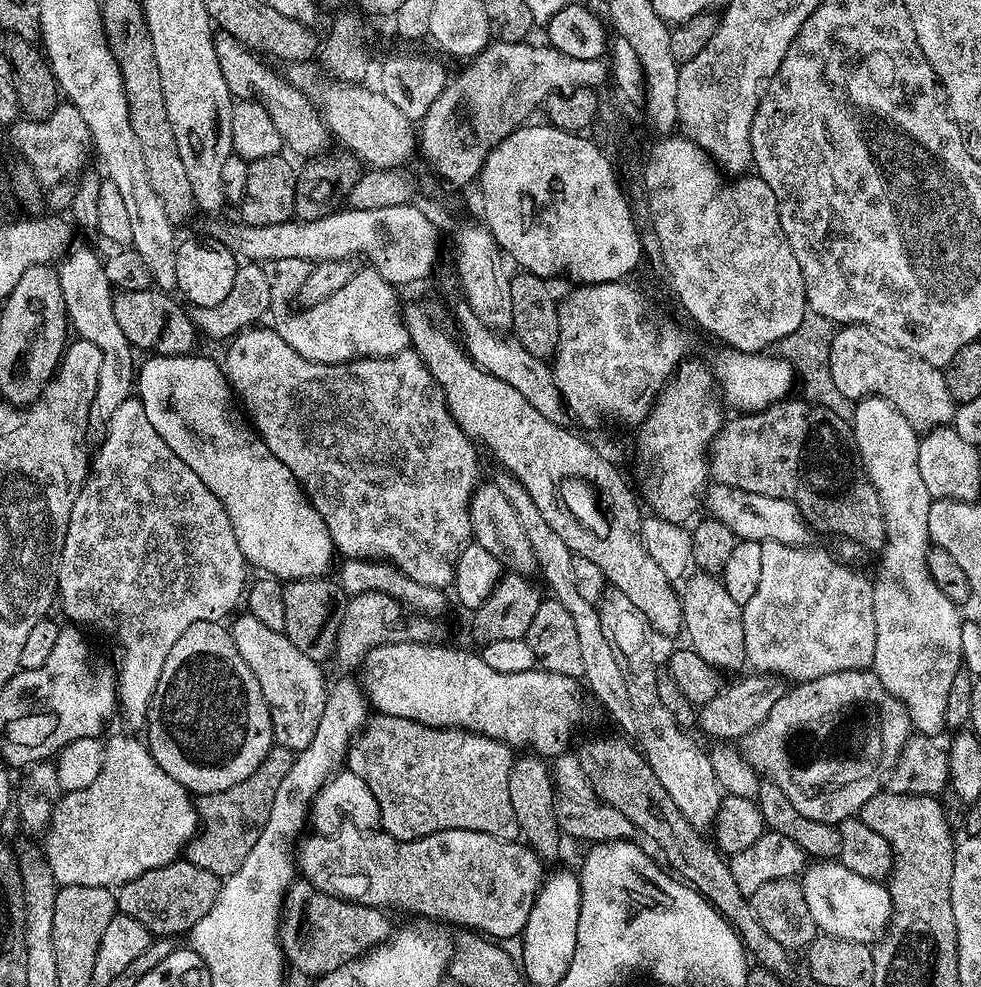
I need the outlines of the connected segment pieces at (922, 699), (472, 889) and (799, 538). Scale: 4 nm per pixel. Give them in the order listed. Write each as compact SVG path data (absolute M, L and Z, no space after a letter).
M865 396L864 399L855 401L853 416L850 419L852 426L852 439L856 442L856 451L860 454L860 463L864 466L864 473L870 478L870 482L874 486L874 490L878 494L878 498L882 502L882 510L884 511L884 521L886 522L886 538L884 546L879 553L880 559L880 577L875 577L872 593L874 594L874 626L876 627L876 641L874 642L874 658L872 659L871 671L882 682L882 686L886 686L886 690L890 690L890 694L894 694L894 698L898 698L906 706L906 710L912 719L912 727L919 735L939 737L940 731L945 731L944 719L946 718L946 698L949 697L950 682L954 680L954 676L958 674L962 668L960 655L962 654L962 615L961 609L950 598L946 598L946 594L942 594L942 590L938 590L938 586L934 582L934 578L930 578L930 570L928 569L928 553L930 551L930 541L928 539L928 514L930 506L933 502L933 496L926 490L925 484L922 483L922 474L918 471L918 446L920 445L920 436L917 429L912 427L911 422L904 417L899 410L890 402L886 402L880 396Z
M341 830L335 836L322 836L319 834L305 835L298 844L298 872L303 879L316 887L317 892L325 892L331 896L339 896L341 900L352 900L355 904L365 904L371 908L389 910L388 908L401 908L404 912L413 912L416 918L427 918L432 922L453 920L464 930L479 932L497 942L508 942L508 939L519 937L524 931L526 922L530 918L530 910L536 901L536 895L540 893L540 886L545 879L545 865L539 856L523 842L516 840L503 840L490 834L482 834L478 830L442 830L429 836L423 836L417 840L399 840L388 835L383 830L361 832L359 830Z
M713 483L706 492L706 512L709 517L728 527L737 540L769 540L793 546L809 543L810 529L793 500L770 498L766 494L754 494L750 490Z

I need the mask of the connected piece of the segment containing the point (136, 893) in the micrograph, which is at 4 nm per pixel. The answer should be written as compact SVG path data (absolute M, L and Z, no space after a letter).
M177 858L172 864L146 870L146 874L138 874L138 878L123 884L115 893L116 907L123 915L142 922L153 937L180 938L210 914L210 906L214 906L221 887L221 877L185 858Z

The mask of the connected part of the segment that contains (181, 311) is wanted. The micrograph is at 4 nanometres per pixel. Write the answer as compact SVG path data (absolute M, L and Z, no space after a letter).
M155 287L134 292L117 291L113 295L112 305L118 327L122 334L126 334L133 349L140 351L141 348L144 354L154 356L187 356L195 349L192 347L198 338L196 325L192 323L189 309L175 295L159 291Z

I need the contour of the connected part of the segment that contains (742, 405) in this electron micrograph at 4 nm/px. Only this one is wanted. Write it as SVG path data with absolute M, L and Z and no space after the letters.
M727 346L719 349L714 363L714 375L722 400L732 410L741 413L762 412L772 404L779 404L789 395L788 392L794 384L794 371L789 361L783 360L779 355L761 354L758 352L739 352L737 348Z

